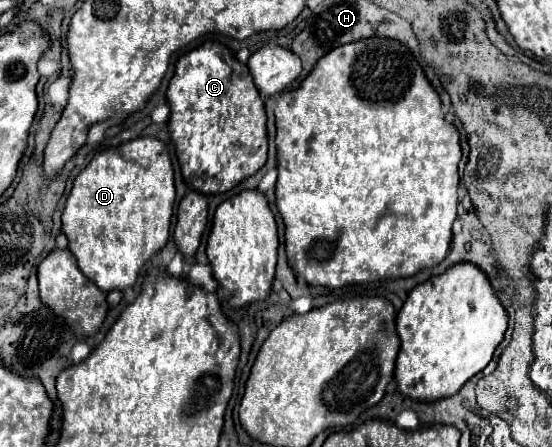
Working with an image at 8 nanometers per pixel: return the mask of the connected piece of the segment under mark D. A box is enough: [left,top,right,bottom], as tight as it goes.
[63,137,175,291]

